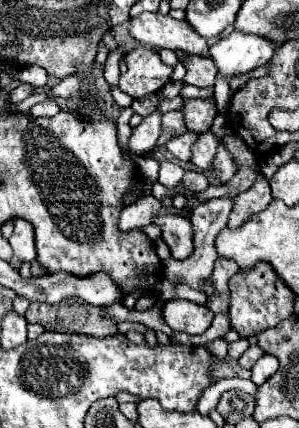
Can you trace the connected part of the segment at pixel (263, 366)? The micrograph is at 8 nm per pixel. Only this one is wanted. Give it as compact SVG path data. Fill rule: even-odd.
M264 354L252 368L252 382L260 386L266 378L270 378L278 370L278 360L270 354Z

